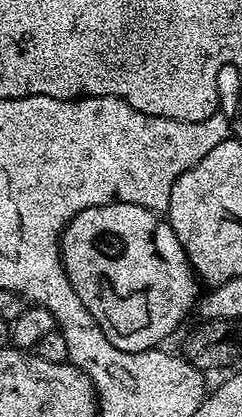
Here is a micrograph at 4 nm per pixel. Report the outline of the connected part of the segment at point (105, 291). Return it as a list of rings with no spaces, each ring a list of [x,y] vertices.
[[[114,202],[75,214],[61,234],[61,263],[75,294],[91,310],[107,342],[124,352],[145,352],[158,347],[160,340],[167,339],[184,322],[192,308],[194,311],[199,300],[199,281],[179,238],[175,238],[175,230],[168,219],[143,206]]]

